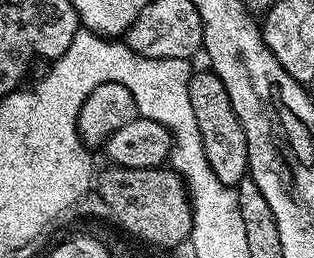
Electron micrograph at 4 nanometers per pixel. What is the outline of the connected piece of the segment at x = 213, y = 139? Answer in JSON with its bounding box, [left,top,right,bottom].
[190,71,248,186]

